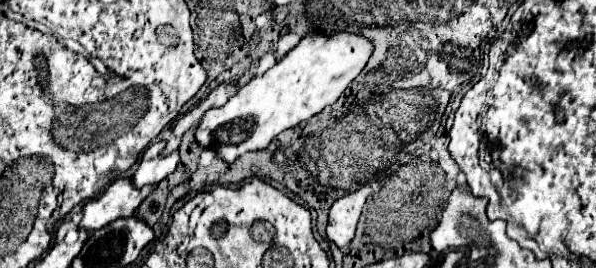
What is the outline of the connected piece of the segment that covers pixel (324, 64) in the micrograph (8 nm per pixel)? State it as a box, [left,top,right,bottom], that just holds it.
[195,32,373,164]

